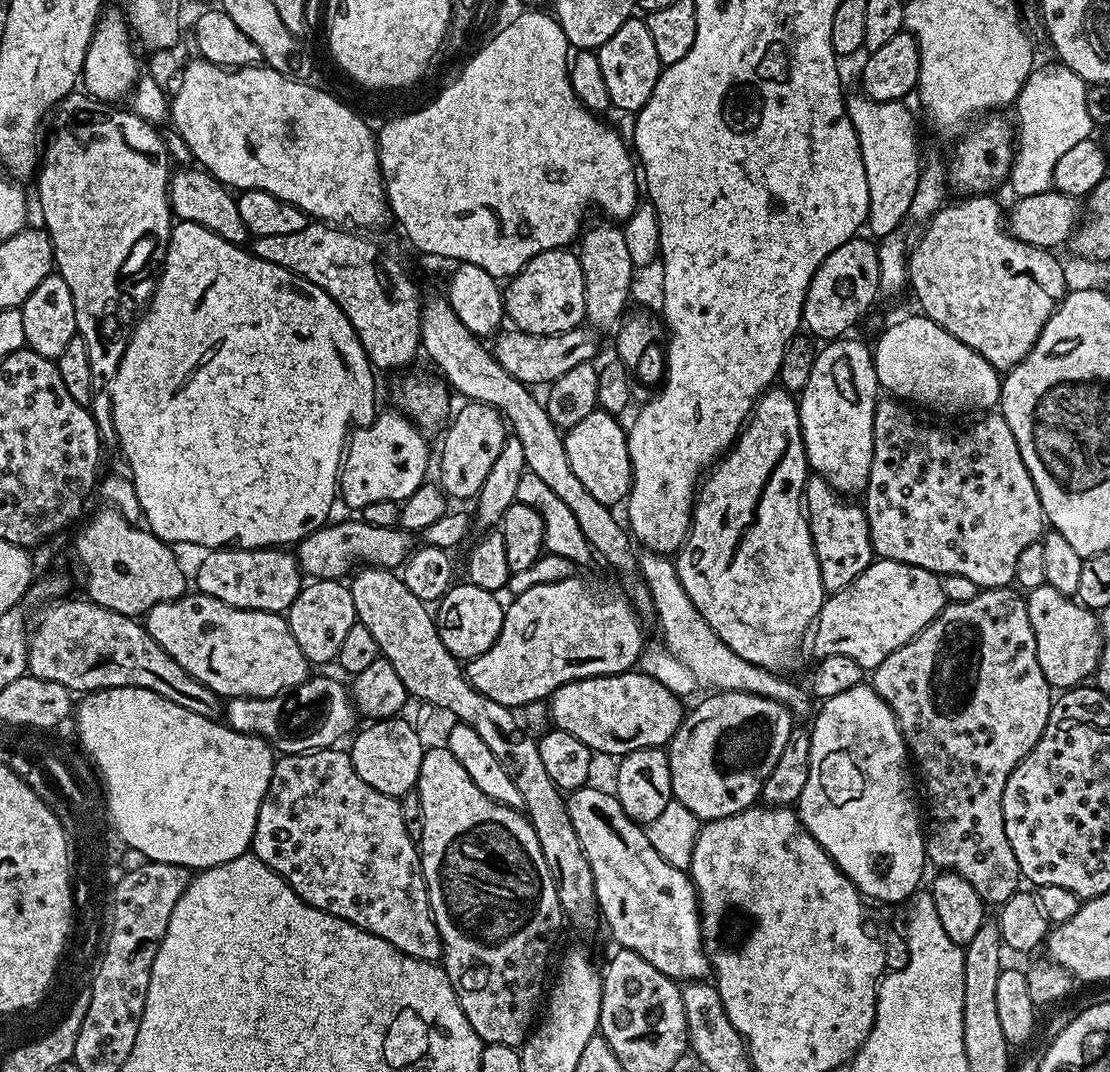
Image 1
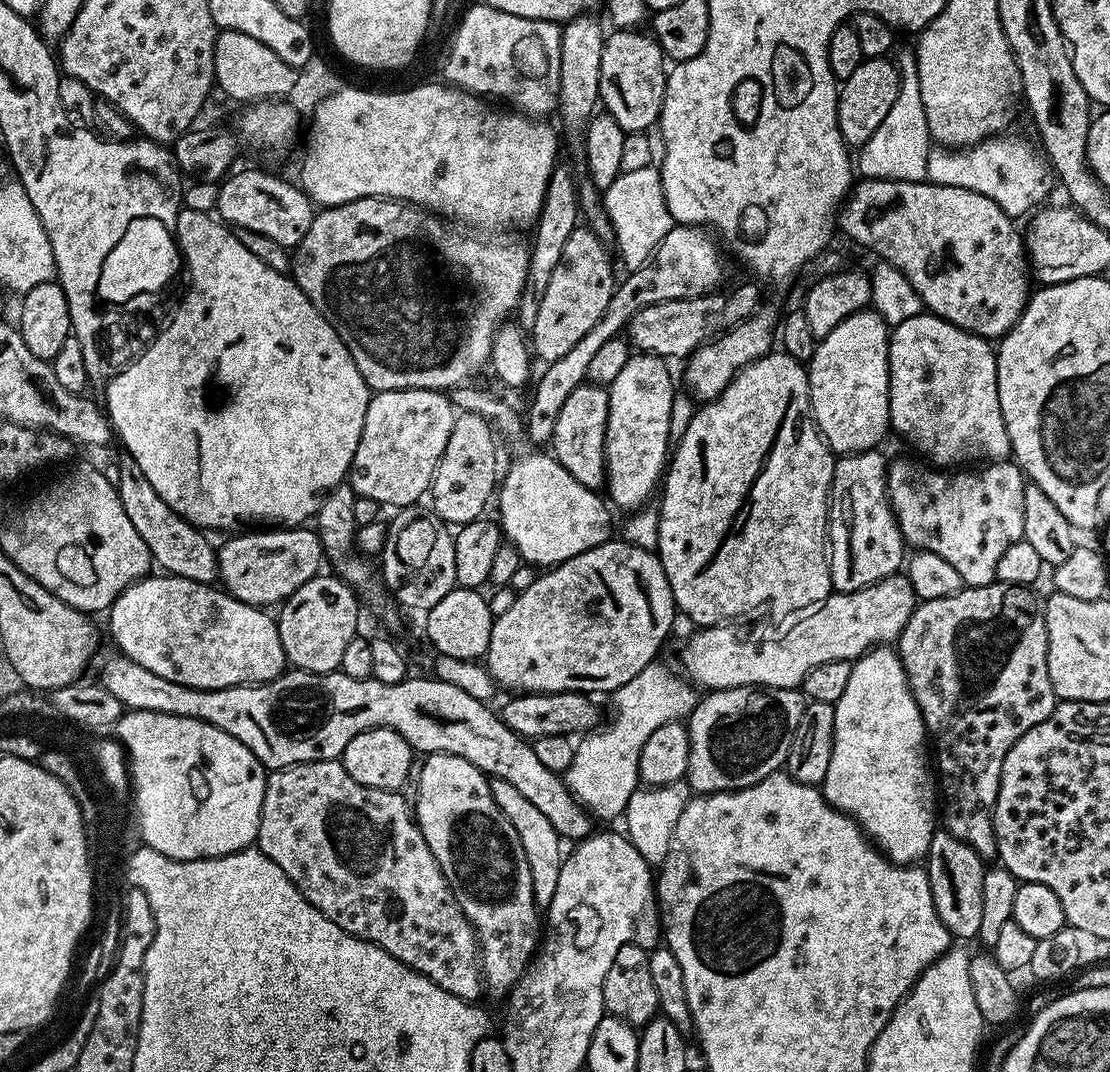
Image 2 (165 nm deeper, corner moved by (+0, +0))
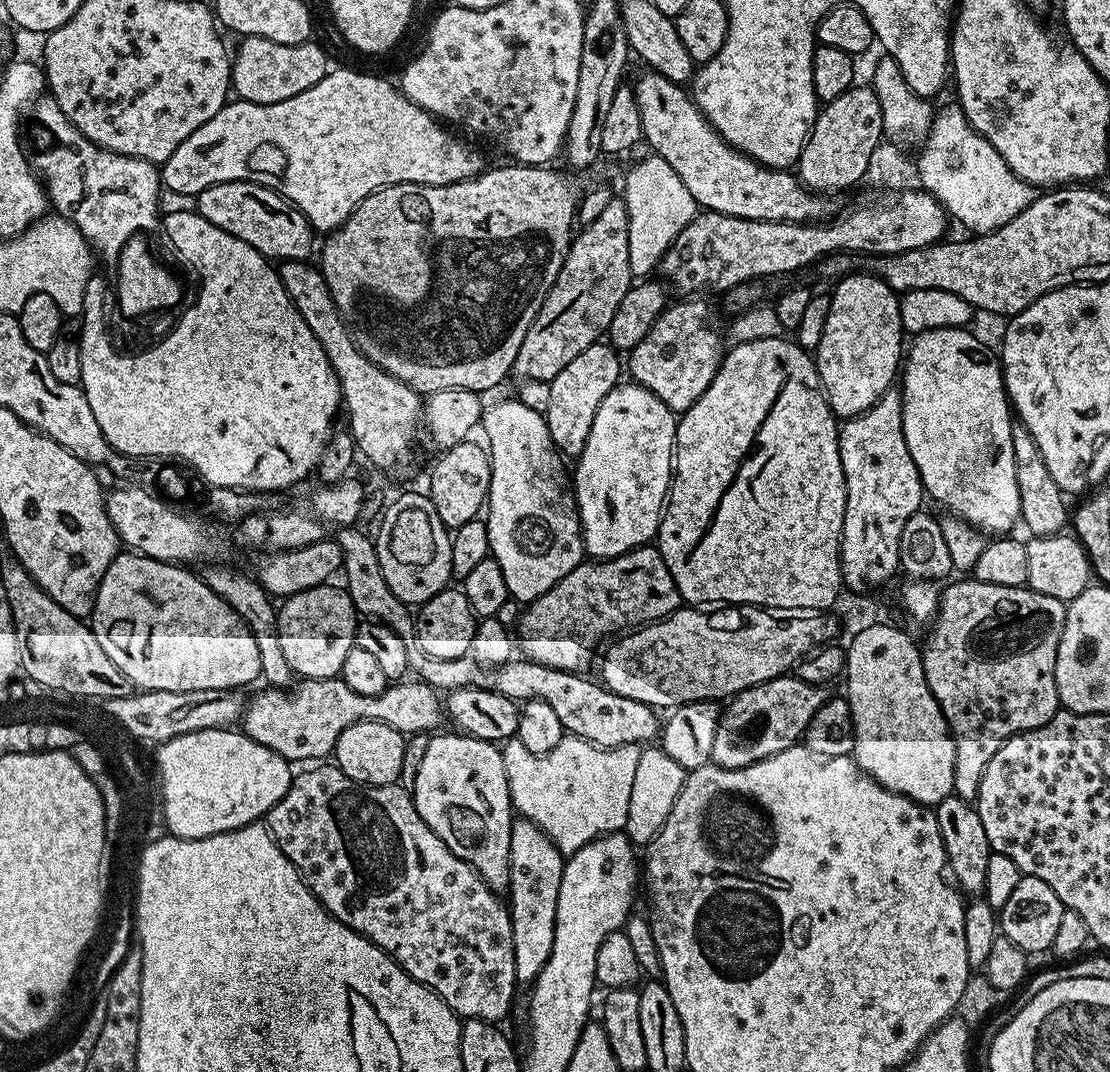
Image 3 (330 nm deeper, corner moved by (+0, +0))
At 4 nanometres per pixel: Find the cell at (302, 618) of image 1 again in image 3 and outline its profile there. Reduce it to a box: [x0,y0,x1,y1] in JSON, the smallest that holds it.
[276,583,358,680]

